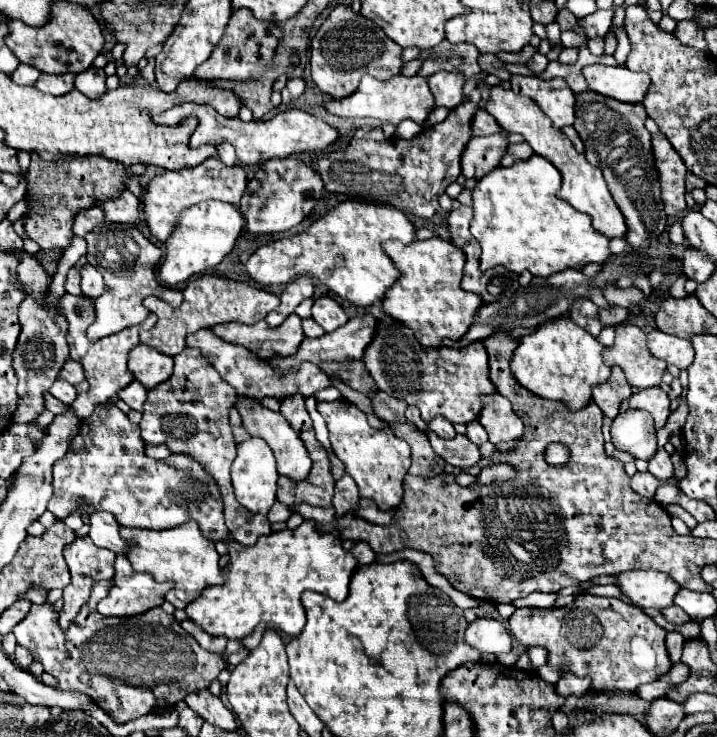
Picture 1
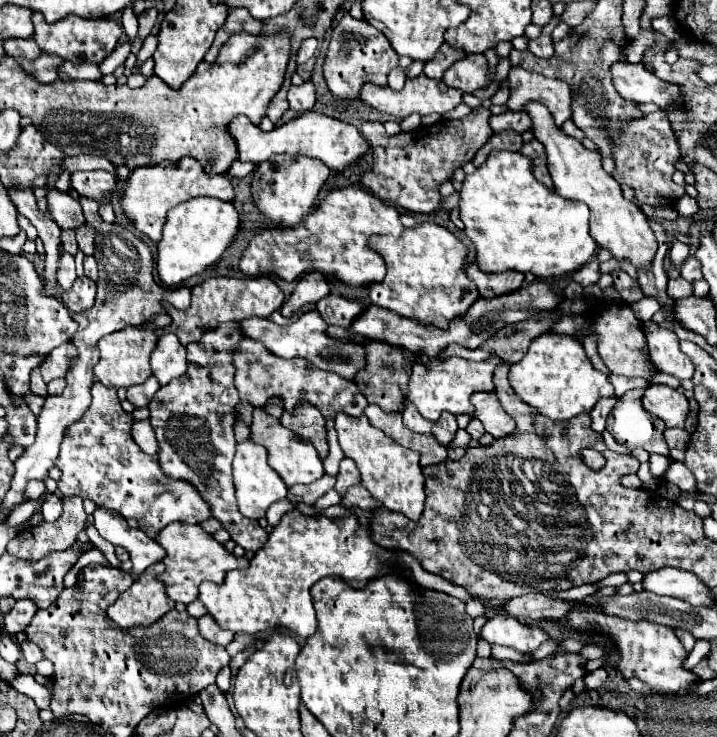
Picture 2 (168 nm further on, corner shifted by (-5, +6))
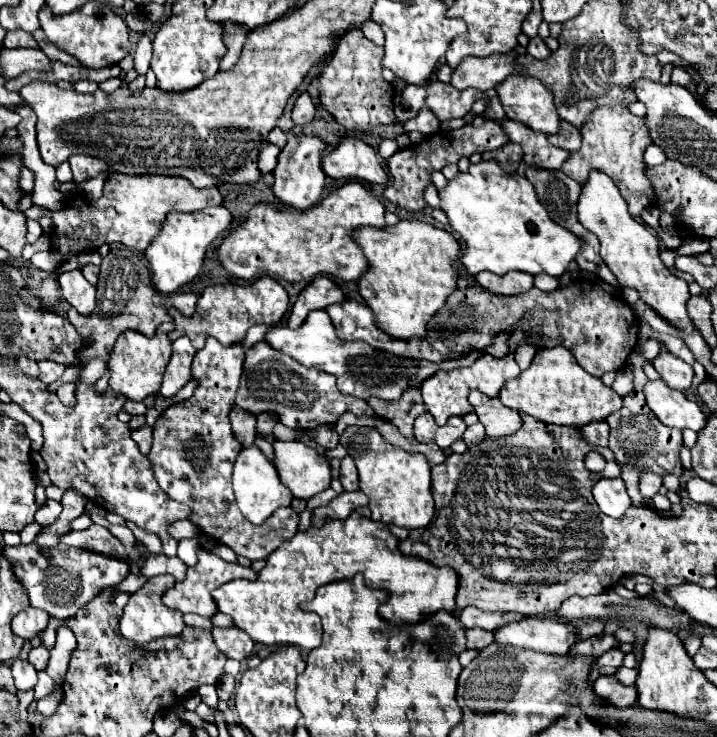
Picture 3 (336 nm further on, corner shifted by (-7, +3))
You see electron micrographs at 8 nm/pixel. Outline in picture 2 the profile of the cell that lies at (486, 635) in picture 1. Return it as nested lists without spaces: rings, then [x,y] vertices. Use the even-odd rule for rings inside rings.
[[[494,614],[482,628],[482,638],[490,644],[502,644],[516,648],[520,652],[532,652],[542,642],[550,640],[548,634],[540,628],[520,624],[508,614]]]

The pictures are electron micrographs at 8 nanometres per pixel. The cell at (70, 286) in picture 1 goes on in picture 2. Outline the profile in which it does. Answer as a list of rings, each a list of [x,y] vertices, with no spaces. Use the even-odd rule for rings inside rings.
[[[80,276],[76,278],[76,282],[72,284],[70,290],[64,290],[60,300],[64,302],[64,306],[70,310],[70,312],[82,312],[82,310],[88,310],[92,304],[94,304],[94,296],[96,296],[96,284],[86,278],[86,276]]]

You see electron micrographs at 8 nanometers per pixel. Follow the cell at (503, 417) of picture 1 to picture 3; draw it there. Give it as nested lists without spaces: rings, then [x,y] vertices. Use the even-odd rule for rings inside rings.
[[[472,391],[468,399],[474,405],[474,413],[486,427],[486,435],[490,439],[512,435],[522,427],[520,413],[502,405],[498,397],[488,397],[480,391]]]

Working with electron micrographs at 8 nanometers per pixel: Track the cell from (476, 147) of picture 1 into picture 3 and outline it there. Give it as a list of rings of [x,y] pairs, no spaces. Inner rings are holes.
[[[508,141],[504,147],[500,147],[500,149],[496,149],[496,151],[486,151],[486,153],[482,155],[482,159],[484,159],[484,161],[496,159],[496,161],[502,165],[504,171],[512,173],[512,171],[518,169],[518,163],[520,163],[520,159],[522,159],[522,149],[520,149],[520,145]]]

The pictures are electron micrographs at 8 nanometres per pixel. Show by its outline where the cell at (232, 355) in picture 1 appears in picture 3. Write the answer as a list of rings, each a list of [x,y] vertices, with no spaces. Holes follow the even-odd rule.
[[[260,341],[246,351],[236,405],[250,413],[262,413],[262,411],[276,413],[280,423],[294,429],[298,427],[314,429],[318,425],[334,425],[338,417],[346,411],[352,411],[358,417],[374,415],[374,411],[368,407],[364,399],[340,393],[336,387],[336,377],[320,369],[308,369],[298,365],[296,361],[292,361],[292,357],[272,349],[266,341]]]

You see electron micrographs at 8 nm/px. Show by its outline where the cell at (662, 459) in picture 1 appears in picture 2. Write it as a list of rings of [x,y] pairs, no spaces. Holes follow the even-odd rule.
[[[670,462],[664,480],[666,480],[666,482],[672,482],[672,484],[676,484],[676,486],[680,488],[682,496],[678,498],[678,504],[680,504],[682,508],[692,510],[696,498],[700,496],[698,486],[696,486],[696,480],[694,480],[694,474],[692,474],[682,462]]]

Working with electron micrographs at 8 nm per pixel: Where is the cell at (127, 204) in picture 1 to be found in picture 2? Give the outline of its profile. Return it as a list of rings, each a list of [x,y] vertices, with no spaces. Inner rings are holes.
[[[94,170],[94,172],[74,172],[70,176],[72,188],[78,190],[80,196],[94,198],[98,202],[110,202],[116,190],[114,174],[106,170]]]

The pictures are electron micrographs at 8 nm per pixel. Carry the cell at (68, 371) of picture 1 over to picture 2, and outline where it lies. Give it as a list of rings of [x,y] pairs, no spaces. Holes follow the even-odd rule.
[[[64,342],[62,346],[58,346],[50,354],[46,354],[46,360],[40,366],[44,382],[64,378],[66,370],[68,370],[68,360],[74,356],[76,356],[76,348],[70,342]]]

